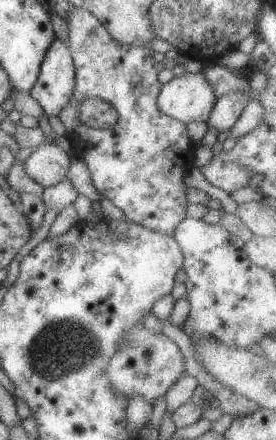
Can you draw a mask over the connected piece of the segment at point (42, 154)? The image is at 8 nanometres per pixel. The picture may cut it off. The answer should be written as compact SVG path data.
M54 143L39 144L24 162L25 173L34 182L46 188L66 179L71 154L62 151Z

